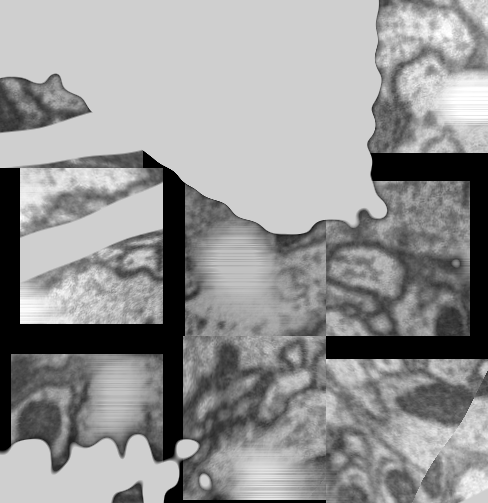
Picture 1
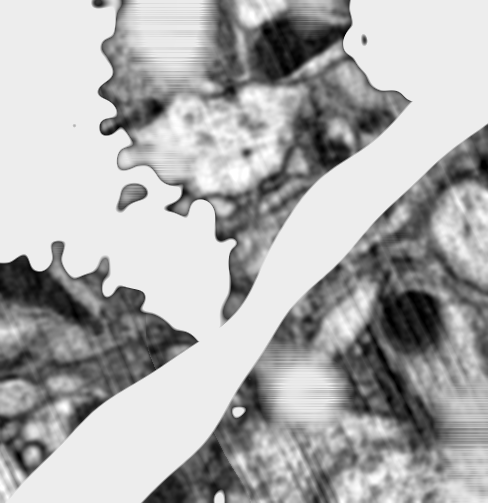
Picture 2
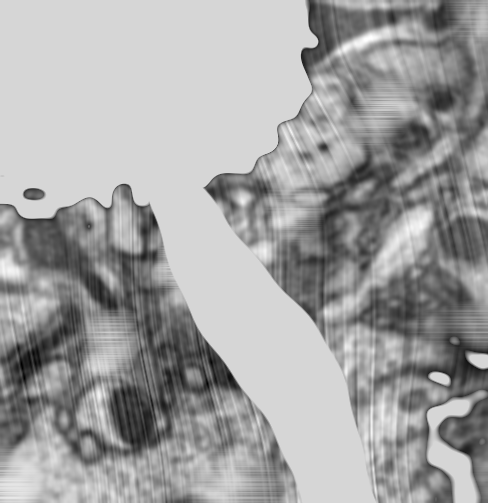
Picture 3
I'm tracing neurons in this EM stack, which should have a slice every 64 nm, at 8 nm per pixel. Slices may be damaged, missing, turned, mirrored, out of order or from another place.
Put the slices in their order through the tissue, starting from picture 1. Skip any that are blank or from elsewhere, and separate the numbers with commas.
1, 2, 3

